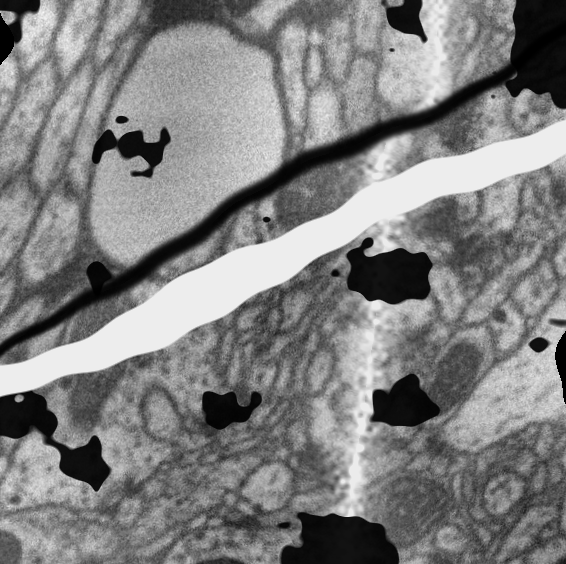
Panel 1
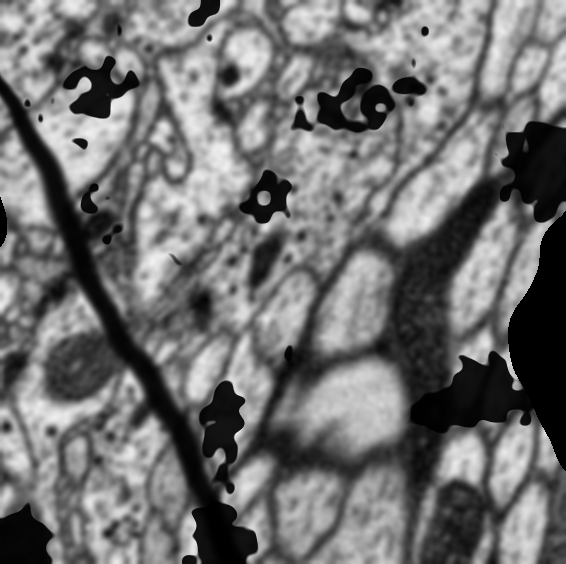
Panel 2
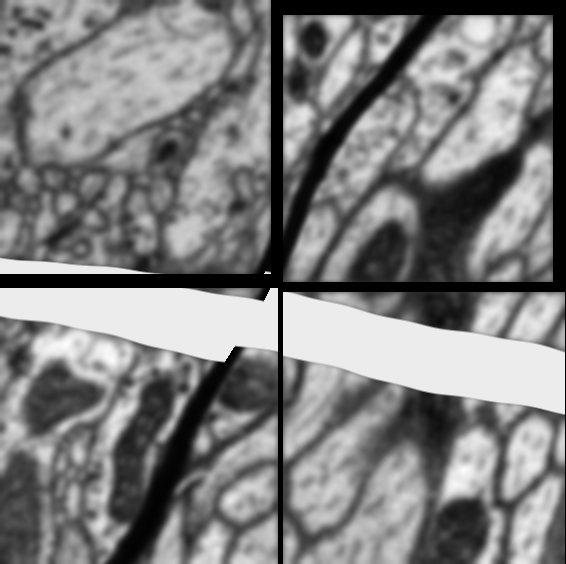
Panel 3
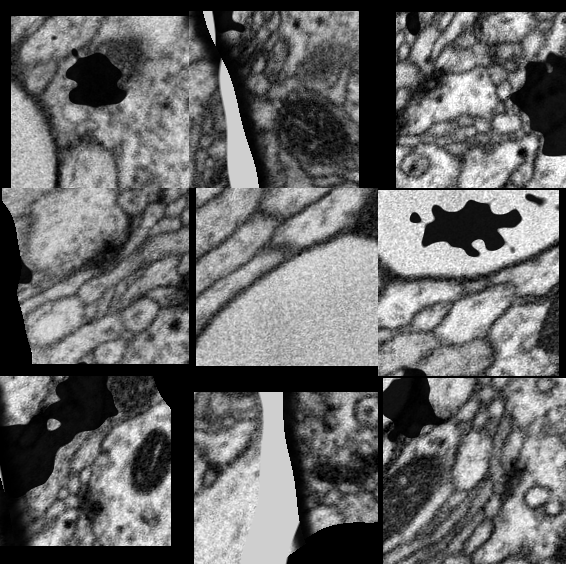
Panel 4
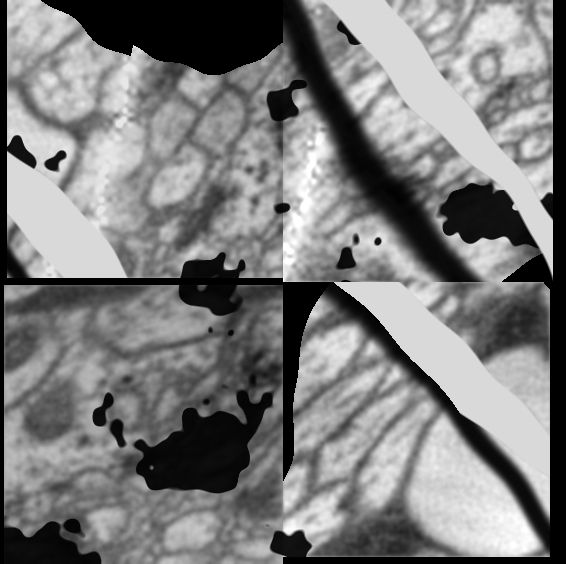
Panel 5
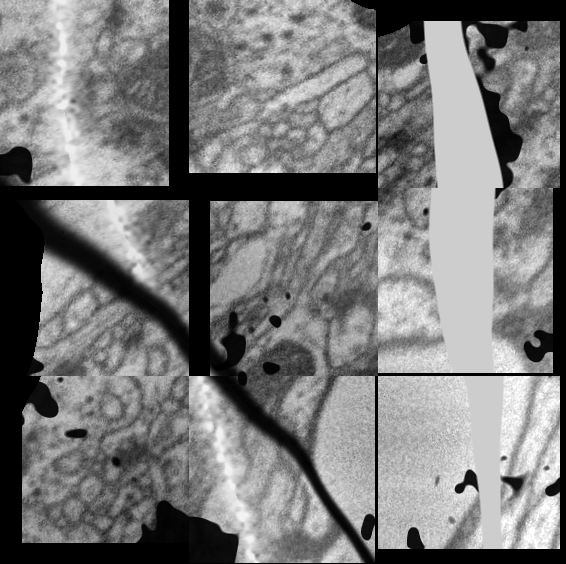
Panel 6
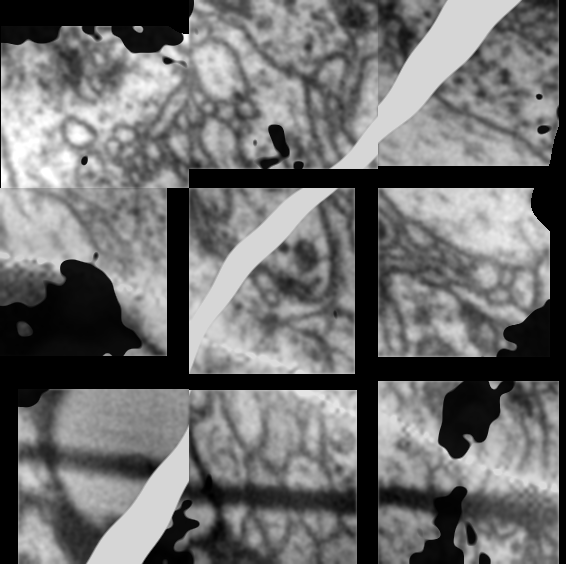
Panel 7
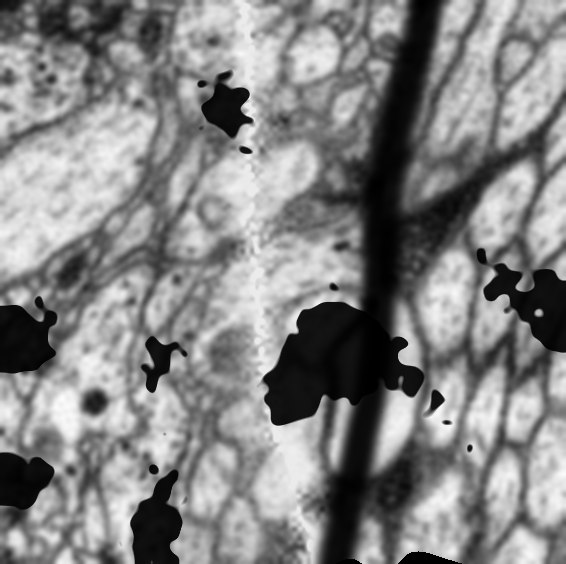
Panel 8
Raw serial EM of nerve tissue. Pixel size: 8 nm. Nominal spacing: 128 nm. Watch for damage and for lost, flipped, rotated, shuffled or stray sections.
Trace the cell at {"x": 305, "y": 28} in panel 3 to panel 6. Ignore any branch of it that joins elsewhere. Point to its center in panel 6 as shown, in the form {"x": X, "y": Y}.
{"x": 341, "y": 106}

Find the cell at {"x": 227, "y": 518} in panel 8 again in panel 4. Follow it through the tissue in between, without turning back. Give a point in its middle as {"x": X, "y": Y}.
{"x": 13, "y": 197}

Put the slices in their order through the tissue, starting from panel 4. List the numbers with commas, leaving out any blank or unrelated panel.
4, 1, 6, 5, 8, 7, 2, 3

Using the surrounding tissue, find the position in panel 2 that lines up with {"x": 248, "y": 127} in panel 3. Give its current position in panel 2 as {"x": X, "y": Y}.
{"x": 184, "y": 178}

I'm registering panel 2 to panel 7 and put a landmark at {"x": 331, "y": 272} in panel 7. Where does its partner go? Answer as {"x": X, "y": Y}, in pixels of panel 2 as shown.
{"x": 136, "y": 253}

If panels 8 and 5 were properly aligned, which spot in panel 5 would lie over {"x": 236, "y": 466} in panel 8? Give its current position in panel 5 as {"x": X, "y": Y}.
{"x": 143, "y": 192}

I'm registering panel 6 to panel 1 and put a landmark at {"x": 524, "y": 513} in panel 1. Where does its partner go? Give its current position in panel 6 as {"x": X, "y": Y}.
{"x": 40, "y": 88}

